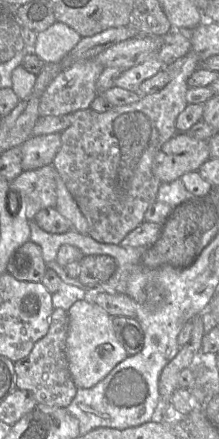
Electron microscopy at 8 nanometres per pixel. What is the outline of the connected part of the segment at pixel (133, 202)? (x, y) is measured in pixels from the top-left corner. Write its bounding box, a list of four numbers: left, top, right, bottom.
[52,50,201,245]

